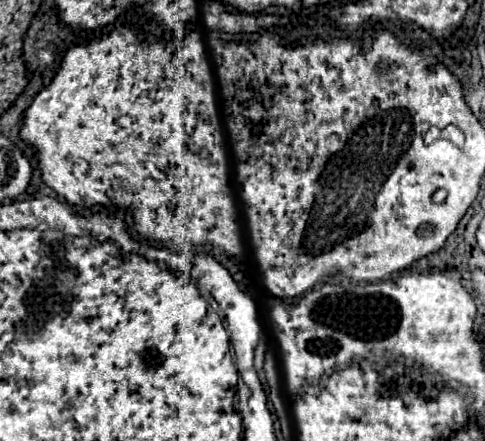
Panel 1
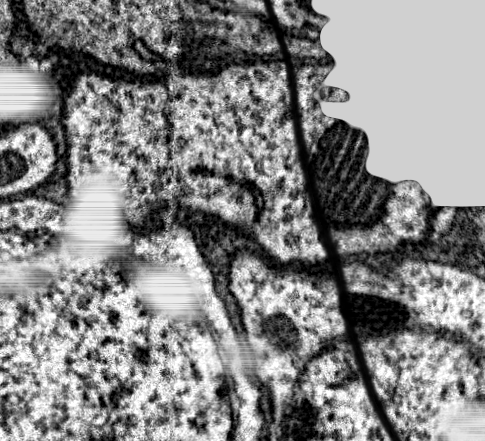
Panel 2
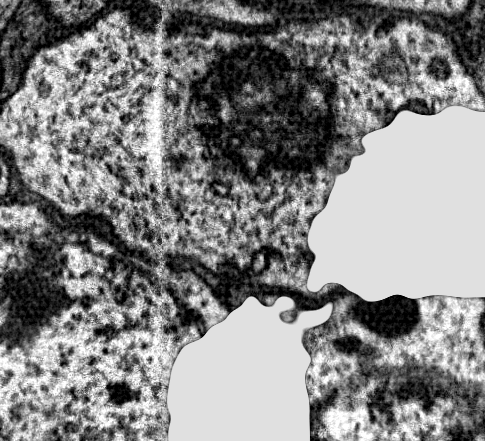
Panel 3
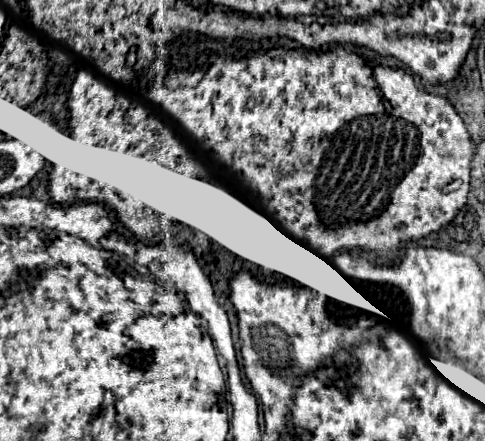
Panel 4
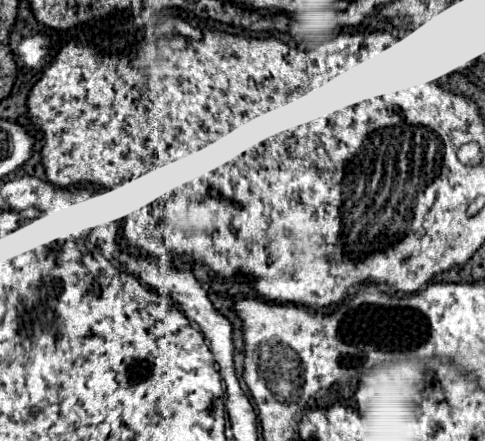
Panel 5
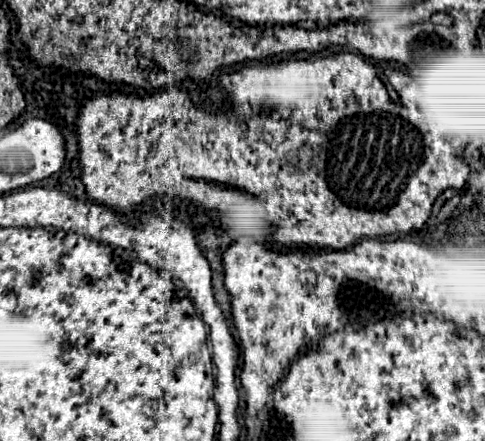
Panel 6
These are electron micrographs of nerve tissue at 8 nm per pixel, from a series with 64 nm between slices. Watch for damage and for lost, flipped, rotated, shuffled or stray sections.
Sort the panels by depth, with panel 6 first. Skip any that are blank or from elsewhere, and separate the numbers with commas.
6, 2, 4, 5, 1, 3

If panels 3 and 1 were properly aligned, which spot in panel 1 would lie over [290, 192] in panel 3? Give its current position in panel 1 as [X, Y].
[271, 195]

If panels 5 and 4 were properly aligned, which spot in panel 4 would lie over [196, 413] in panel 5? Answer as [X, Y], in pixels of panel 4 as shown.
[199, 410]

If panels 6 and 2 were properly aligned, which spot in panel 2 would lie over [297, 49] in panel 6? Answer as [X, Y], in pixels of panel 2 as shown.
[300, 60]

